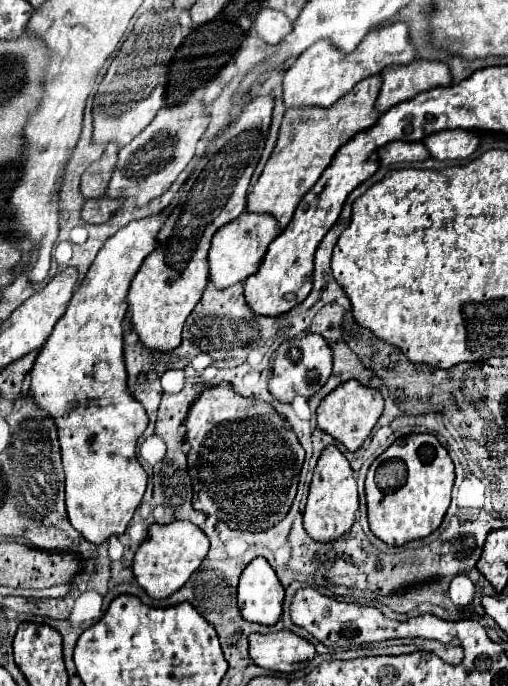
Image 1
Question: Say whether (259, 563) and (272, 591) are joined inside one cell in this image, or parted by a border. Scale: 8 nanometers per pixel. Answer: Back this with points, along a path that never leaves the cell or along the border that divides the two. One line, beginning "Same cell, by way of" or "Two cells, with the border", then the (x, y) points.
Same cell, by way of (267, 577)

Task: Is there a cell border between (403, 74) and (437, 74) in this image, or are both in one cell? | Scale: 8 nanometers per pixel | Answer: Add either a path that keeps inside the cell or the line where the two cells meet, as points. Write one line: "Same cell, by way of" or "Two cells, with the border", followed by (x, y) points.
Same cell, by way of (421, 67)

